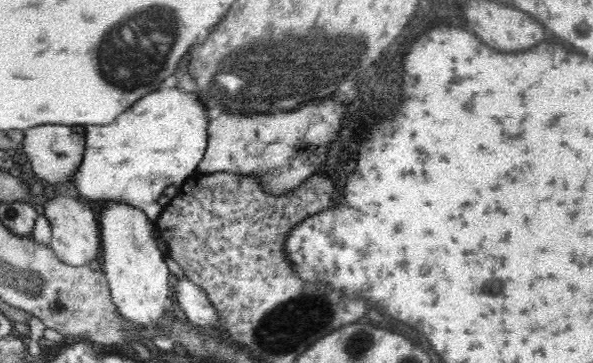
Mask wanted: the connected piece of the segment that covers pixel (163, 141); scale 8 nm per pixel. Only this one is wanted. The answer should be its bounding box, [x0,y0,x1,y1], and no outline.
[73,88,209,223]

